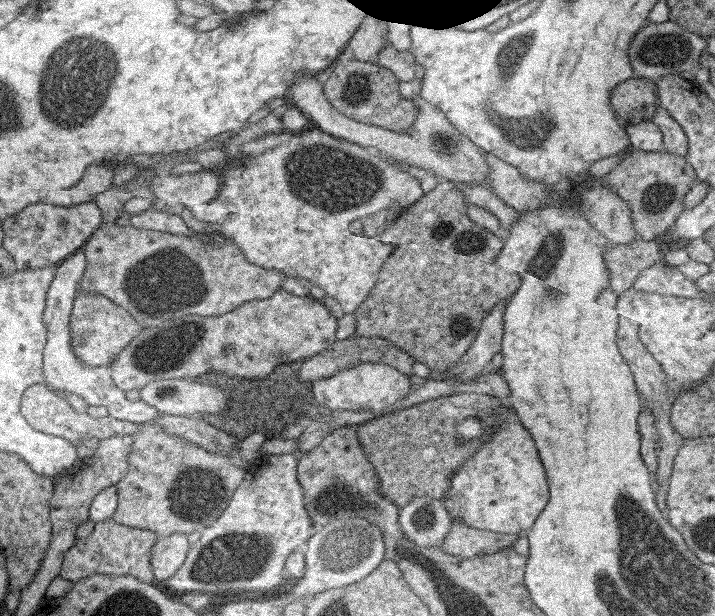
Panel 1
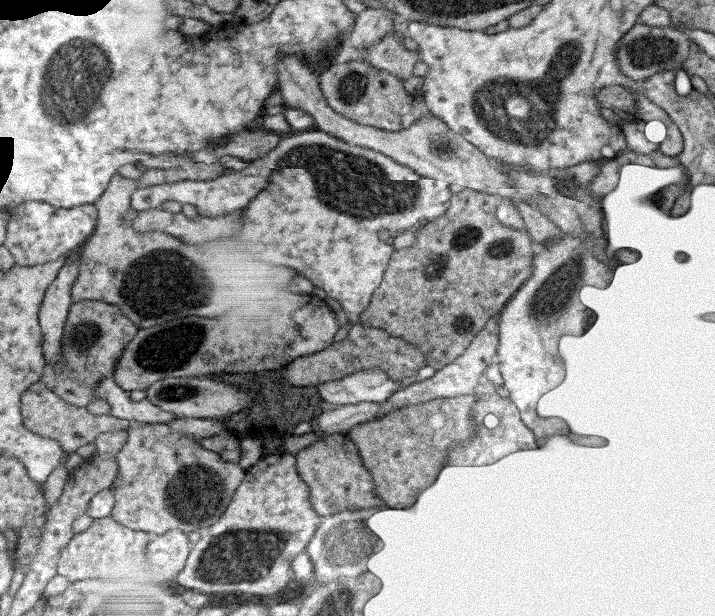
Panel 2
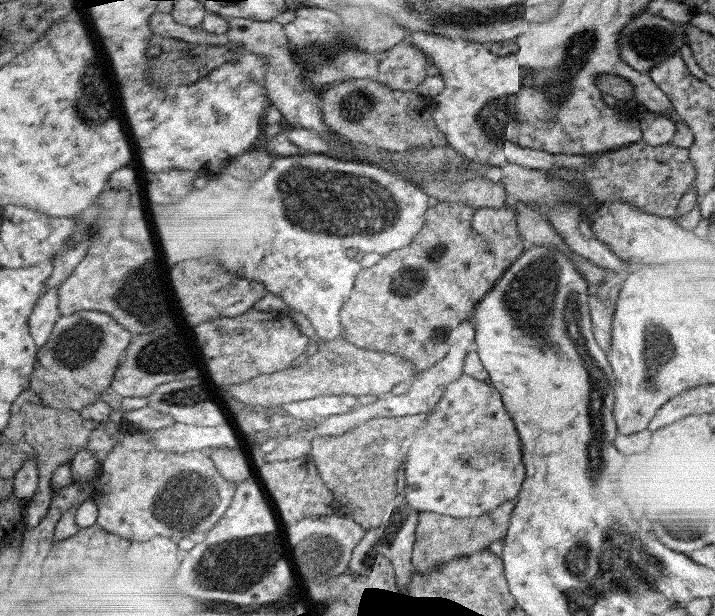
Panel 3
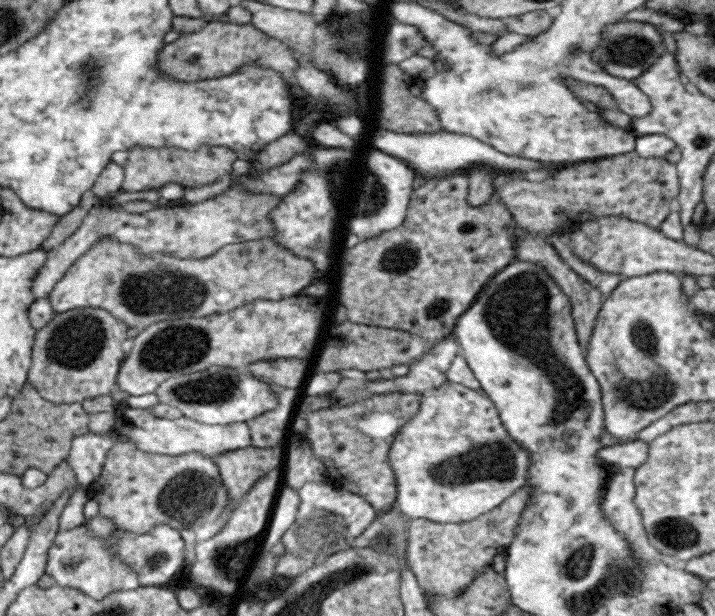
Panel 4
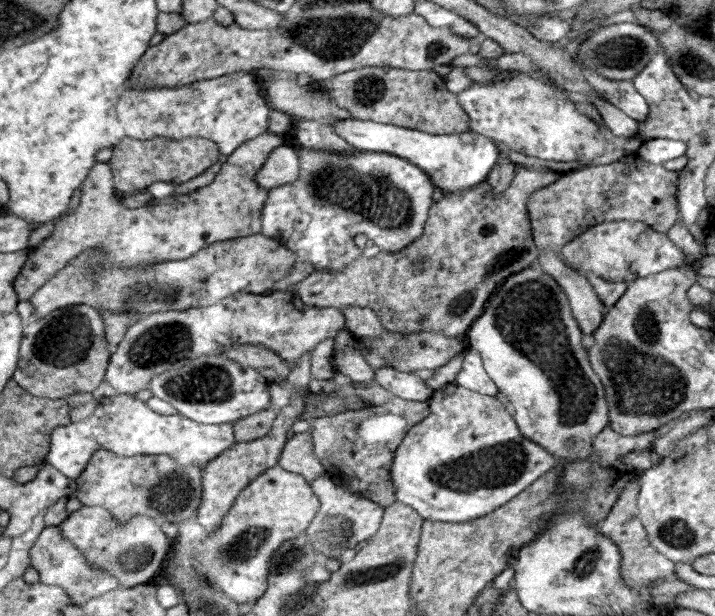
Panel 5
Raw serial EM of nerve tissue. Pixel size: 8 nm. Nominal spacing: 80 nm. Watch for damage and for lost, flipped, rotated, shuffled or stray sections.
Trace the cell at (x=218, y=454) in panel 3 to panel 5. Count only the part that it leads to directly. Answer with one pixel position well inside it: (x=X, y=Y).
(x=223, y=476)

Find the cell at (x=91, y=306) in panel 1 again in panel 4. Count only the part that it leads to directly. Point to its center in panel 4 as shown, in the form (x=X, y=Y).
(x=76, y=357)

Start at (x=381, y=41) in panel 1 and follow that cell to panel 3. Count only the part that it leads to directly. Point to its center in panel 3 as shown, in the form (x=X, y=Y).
(x=381, y=33)

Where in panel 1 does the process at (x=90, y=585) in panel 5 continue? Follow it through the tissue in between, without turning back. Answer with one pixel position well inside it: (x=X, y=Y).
(x=112, y=549)

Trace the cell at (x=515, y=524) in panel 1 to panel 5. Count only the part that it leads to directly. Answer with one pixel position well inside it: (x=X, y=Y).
(x=467, y=459)

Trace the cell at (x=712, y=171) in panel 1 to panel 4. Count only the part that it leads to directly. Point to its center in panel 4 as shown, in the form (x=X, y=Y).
(x=689, y=120)

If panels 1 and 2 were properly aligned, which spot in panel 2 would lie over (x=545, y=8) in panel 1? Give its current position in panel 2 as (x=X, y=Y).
(x=543, y=9)

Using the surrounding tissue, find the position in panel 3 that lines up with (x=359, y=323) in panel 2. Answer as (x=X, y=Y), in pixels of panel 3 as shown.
(x=327, y=340)

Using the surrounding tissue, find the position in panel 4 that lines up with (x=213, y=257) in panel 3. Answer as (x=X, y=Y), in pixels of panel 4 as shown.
(x=256, y=241)

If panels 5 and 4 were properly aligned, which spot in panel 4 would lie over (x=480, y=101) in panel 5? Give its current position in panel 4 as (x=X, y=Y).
(x=458, y=96)

